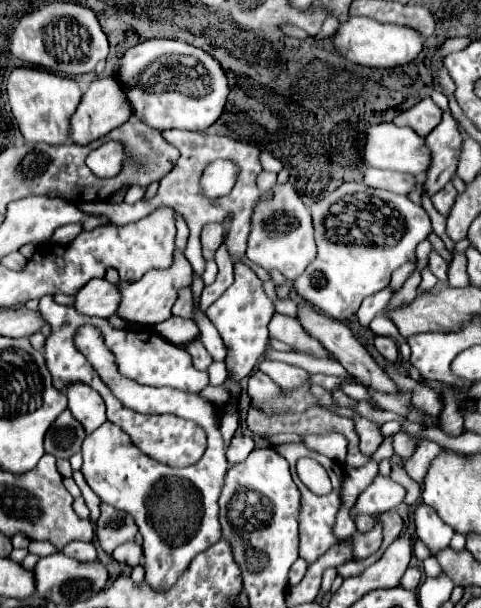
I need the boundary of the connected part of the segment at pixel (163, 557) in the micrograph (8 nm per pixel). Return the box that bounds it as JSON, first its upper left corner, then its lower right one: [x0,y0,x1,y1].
[81,387,229,589]

